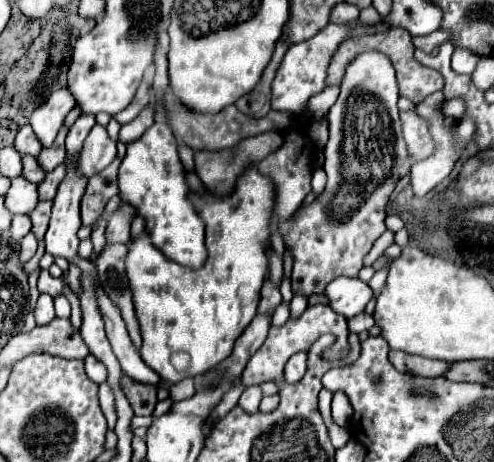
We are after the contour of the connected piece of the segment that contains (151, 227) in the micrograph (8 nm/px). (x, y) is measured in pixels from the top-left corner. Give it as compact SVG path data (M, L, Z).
M154 123L140 139L128 143L126 157L118 169L118 193L122 201L136 209L136 215L144 217L152 245L170 261L194 271L206 263L204 223L188 199L190 189L186 183L186 171L178 157L174 133L166 123Z

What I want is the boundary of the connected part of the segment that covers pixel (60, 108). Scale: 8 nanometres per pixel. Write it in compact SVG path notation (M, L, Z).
M62 89L54 91L54 95L50 95L50 99L32 113L30 125L42 147L50 147L54 143L56 133L64 125L64 117L70 113L74 105L76 103L74 97L70 97L70 91Z

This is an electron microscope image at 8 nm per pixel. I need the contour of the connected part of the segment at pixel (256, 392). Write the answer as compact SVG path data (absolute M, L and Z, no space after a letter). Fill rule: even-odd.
M252 385L252 387L246 387L246 389L244 389L244 393L240 395L238 405L240 405L244 411L254 413L254 411L258 411L260 401L262 401L262 389L260 389L260 385Z

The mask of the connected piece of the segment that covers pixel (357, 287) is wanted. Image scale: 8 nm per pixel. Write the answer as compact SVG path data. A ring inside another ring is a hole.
M338 277L326 285L324 295L328 297L328 305L336 313L350 319L364 311L366 303L372 299L372 289L358 277L356 279Z

